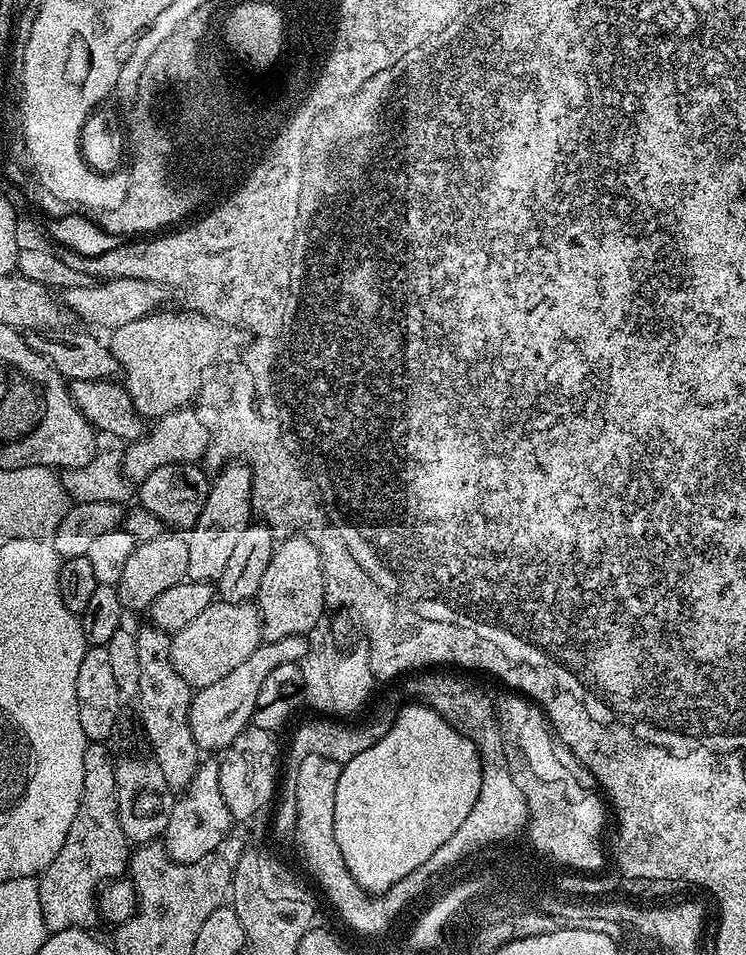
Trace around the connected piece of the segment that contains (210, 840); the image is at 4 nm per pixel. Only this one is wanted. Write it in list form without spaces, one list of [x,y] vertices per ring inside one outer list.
[[[205,759],[198,766],[190,786],[176,796],[176,804],[172,807],[170,822],[162,837],[164,849],[174,862],[198,862],[209,859],[212,852],[228,836],[234,825],[234,817],[226,806],[226,798],[222,798],[220,789],[220,761]]]

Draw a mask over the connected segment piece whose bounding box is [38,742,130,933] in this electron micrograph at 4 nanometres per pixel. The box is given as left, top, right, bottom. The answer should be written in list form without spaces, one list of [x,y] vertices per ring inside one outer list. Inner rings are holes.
[[[104,742],[89,743],[86,758],[82,758],[82,798],[78,814],[74,814],[74,823],[70,825],[70,834],[66,834],[66,842],[62,842],[62,850],[54,854],[54,862],[50,862],[50,866],[46,866],[46,870],[38,877],[42,918],[49,933],[61,932],[67,928],[95,929],[94,926],[98,923],[97,895],[102,882],[123,877],[130,868],[130,845],[118,822],[118,798],[114,786],[116,765],[114,756],[108,753],[108,747]]]

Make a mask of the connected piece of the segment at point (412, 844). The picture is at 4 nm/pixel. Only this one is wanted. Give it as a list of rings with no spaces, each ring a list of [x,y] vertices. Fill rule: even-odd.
[[[408,702],[401,712],[399,710],[395,713],[392,729],[380,741],[374,742],[369,749],[362,750],[340,769],[338,790],[334,790],[334,838],[344,859],[346,870],[350,870],[354,882],[358,882],[358,886],[369,894],[383,894],[390,890],[390,886],[394,886],[394,882],[402,882],[406,874],[422,866],[426,858],[430,858],[430,854],[434,854],[434,850],[438,850],[438,846],[442,846],[442,842],[446,842],[446,838],[450,838],[454,830],[462,826],[462,822],[466,822],[470,810],[474,810],[474,802],[478,802],[483,781],[480,755],[474,742],[466,738],[457,728],[450,726],[450,722],[446,722],[446,718],[442,718],[442,714],[438,714],[434,709],[427,708],[419,702]]]

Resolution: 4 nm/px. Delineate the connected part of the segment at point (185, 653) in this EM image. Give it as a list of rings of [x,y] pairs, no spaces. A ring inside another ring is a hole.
[[[217,599],[198,618],[174,633],[170,662],[194,690],[205,688],[210,686],[210,682],[218,682],[218,678],[226,678],[230,670],[242,666],[242,662],[246,662],[246,658],[250,658],[250,654],[254,654],[261,643],[259,607],[252,602],[231,604]]]

